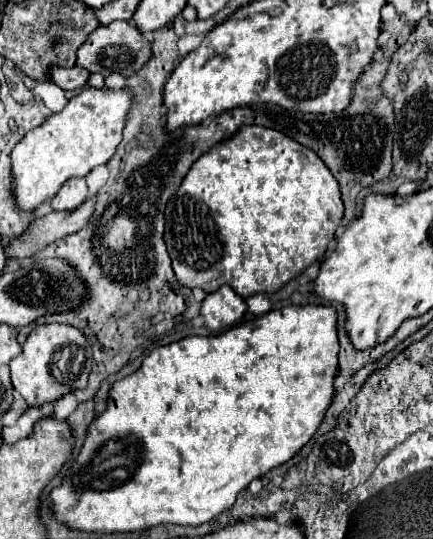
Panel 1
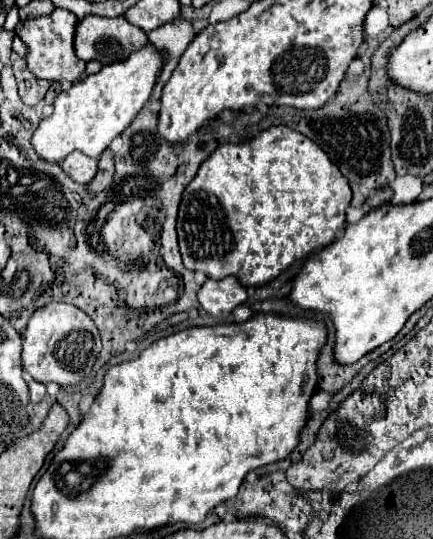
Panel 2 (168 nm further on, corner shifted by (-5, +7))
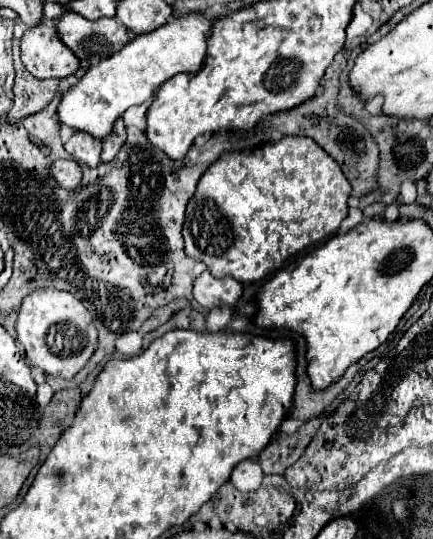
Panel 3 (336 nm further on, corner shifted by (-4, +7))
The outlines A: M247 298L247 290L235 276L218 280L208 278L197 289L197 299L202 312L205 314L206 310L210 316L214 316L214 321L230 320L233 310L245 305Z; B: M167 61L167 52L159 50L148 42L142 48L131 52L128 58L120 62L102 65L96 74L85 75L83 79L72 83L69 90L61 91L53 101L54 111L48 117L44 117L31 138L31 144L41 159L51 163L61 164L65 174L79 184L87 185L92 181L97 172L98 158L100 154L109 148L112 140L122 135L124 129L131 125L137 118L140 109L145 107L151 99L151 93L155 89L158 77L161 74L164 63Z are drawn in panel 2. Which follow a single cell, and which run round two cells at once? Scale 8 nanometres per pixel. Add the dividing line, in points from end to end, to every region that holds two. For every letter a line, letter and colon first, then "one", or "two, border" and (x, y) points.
A: one
B: two, border (97, 158), (89, 156), (82, 150), (74, 149), (61, 163)

